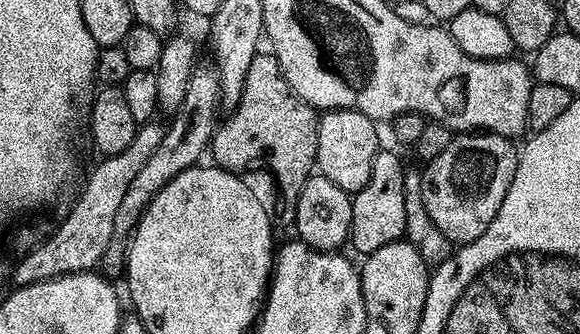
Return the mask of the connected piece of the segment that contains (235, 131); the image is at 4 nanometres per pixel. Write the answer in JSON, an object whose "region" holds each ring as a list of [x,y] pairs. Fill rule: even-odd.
{"region":[[[259,52],[254,55],[252,64],[248,64],[248,76],[244,80],[242,95],[238,105],[229,111],[226,123],[215,129],[214,137],[210,140],[209,153],[214,153],[213,161],[222,169],[231,172],[246,172],[249,166],[258,166],[263,162],[270,169],[272,177],[278,181],[278,190],[286,201],[282,210],[282,218],[286,224],[293,223],[294,209],[298,203],[300,192],[304,184],[316,170],[318,161],[318,120],[319,111],[309,106],[300,96],[292,92],[292,88],[285,79],[284,72],[280,72],[280,64],[273,52]]]}

